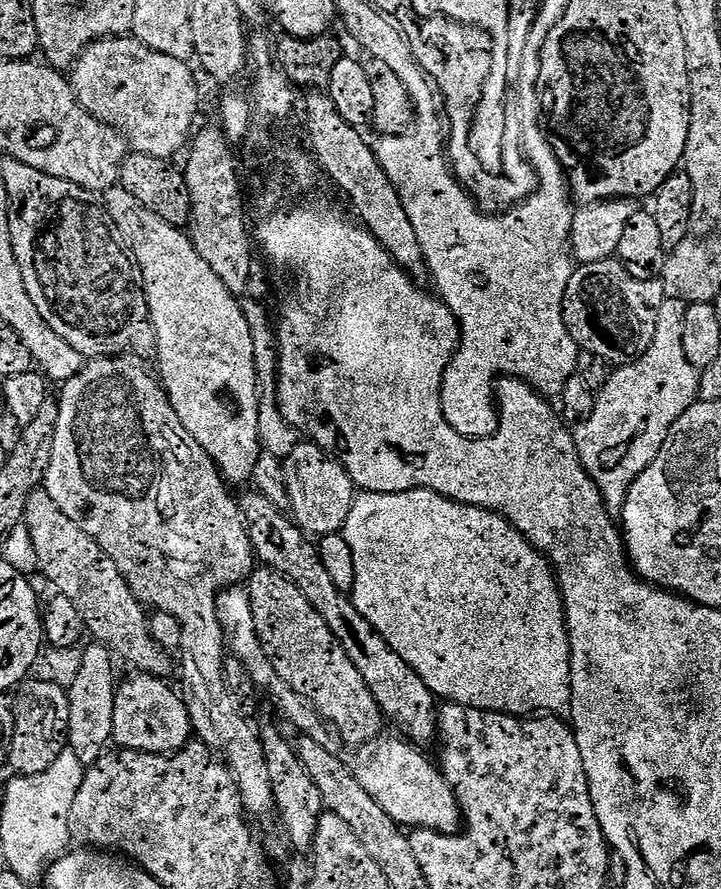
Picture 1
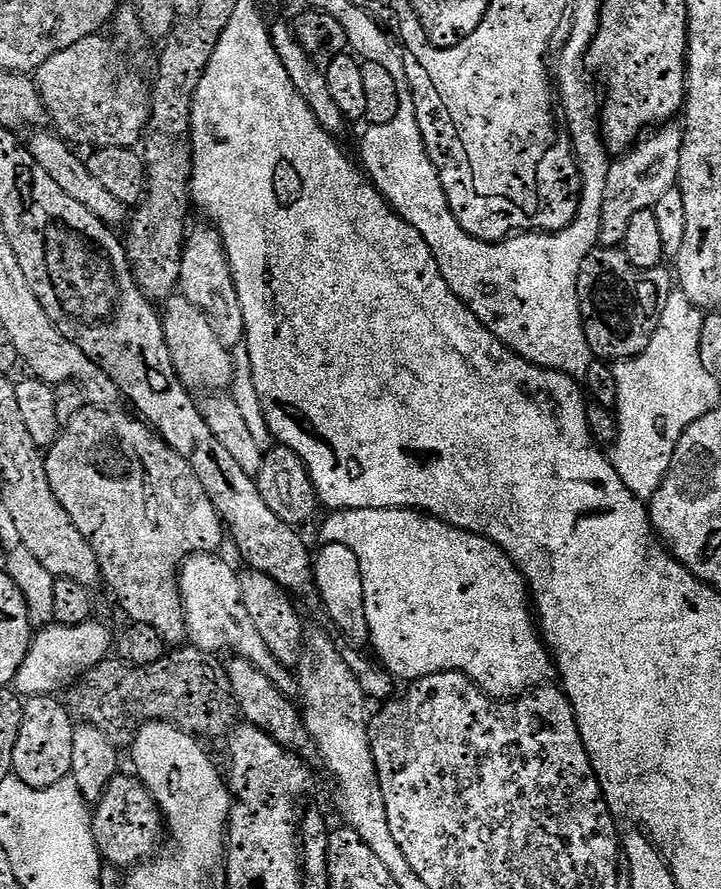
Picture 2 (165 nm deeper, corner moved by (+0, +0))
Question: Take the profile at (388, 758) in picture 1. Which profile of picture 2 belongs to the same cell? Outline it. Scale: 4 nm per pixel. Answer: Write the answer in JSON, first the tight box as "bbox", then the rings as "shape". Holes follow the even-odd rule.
{"bbox":[180,554,297,697],"shape":[[[216,554],[189,556],[180,566],[180,601],[184,604],[191,647],[213,654],[228,652],[233,657],[246,659],[266,674],[282,694],[295,697],[297,677],[289,665],[278,662],[278,658],[270,654],[270,646],[266,646],[262,633],[250,619],[250,610],[246,610],[246,602],[242,598],[240,572],[218,557]]]}

